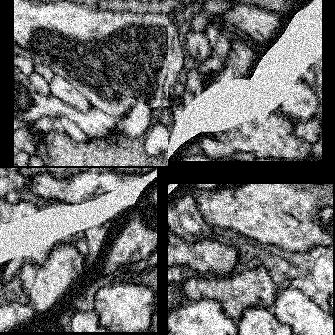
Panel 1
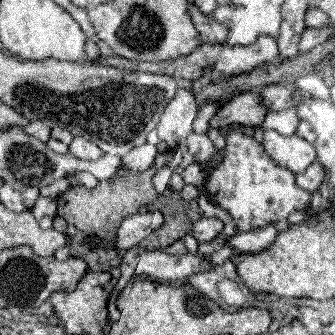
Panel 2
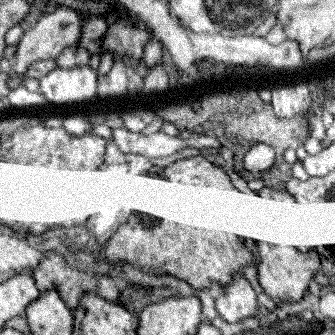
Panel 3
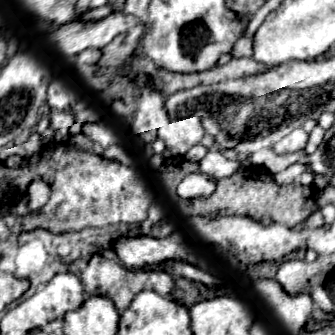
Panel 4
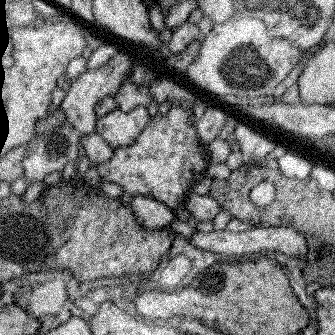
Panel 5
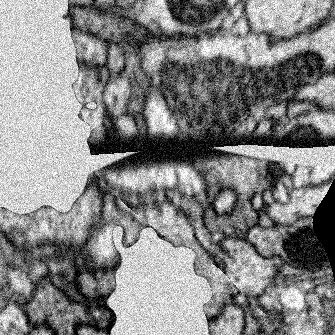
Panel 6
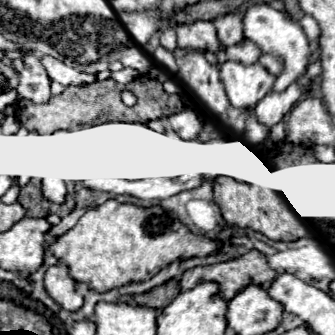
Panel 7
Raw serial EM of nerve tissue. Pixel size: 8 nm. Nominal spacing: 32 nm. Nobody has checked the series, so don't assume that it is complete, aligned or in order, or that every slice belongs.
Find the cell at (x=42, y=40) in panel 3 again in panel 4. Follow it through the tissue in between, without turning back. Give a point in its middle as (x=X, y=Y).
(x=13, y=101)

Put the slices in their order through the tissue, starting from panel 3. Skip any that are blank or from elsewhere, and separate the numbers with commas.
3, 7, 6, 5, 2, 1, 4

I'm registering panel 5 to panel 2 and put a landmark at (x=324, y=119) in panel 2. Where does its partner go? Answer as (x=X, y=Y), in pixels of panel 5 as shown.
(x=89, y=91)

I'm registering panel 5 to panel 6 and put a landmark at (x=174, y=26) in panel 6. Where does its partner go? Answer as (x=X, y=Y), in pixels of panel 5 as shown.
(x=226, y=90)

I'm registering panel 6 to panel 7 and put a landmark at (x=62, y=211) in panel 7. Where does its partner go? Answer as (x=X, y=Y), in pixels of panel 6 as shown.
(x=212, y=225)

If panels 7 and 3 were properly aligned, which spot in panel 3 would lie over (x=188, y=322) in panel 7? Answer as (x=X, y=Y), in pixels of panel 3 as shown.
(x=107, y=334)

